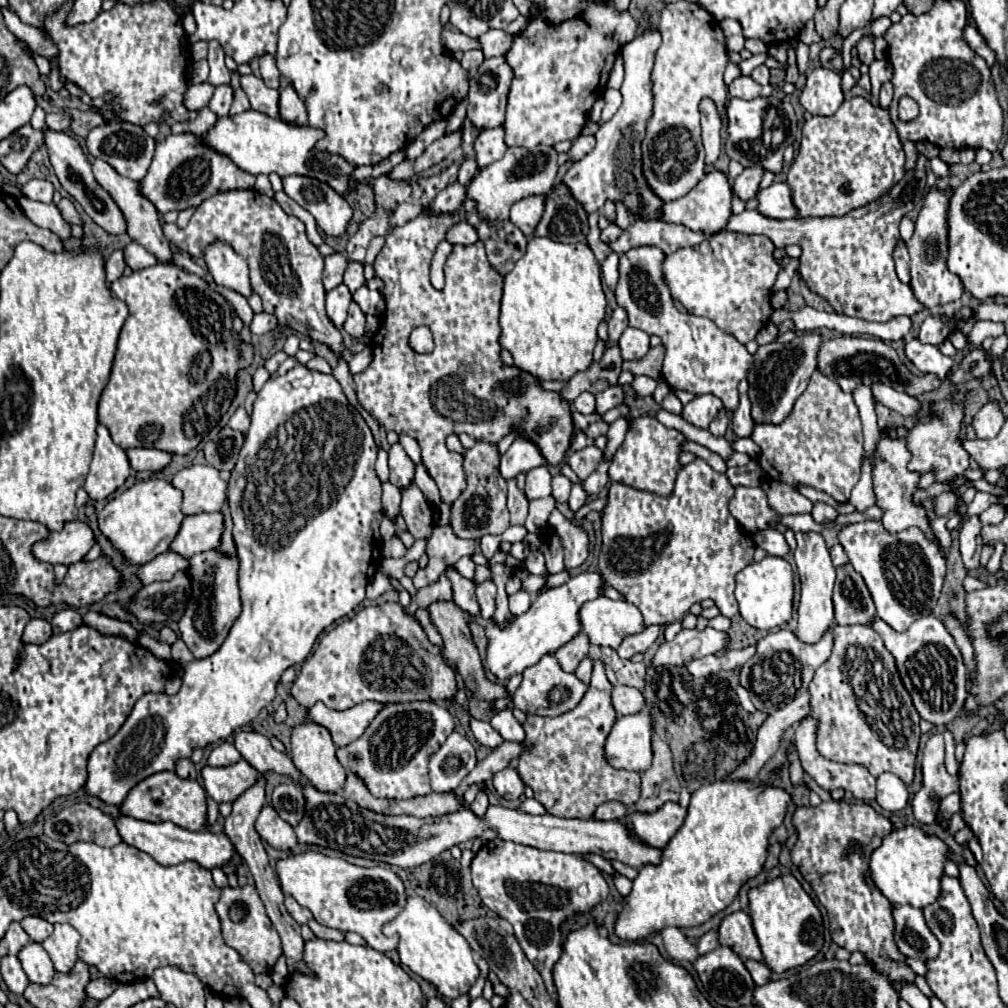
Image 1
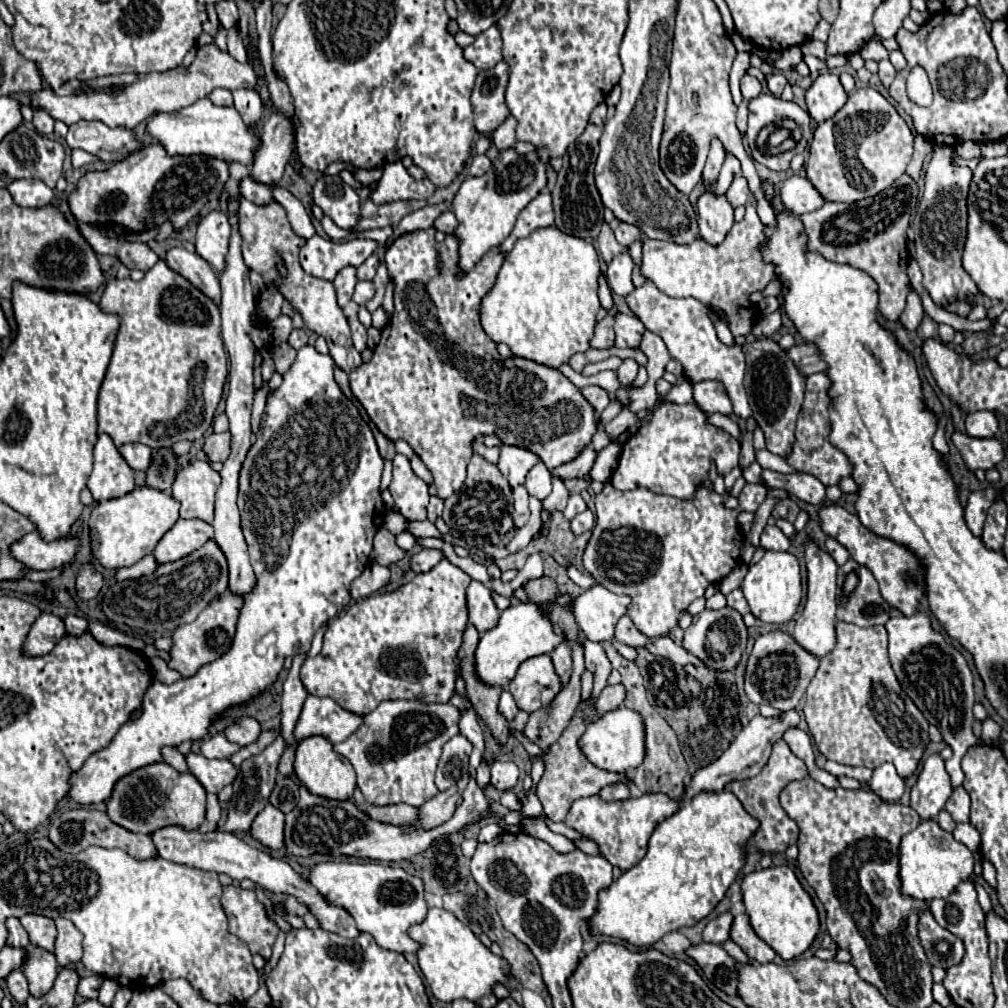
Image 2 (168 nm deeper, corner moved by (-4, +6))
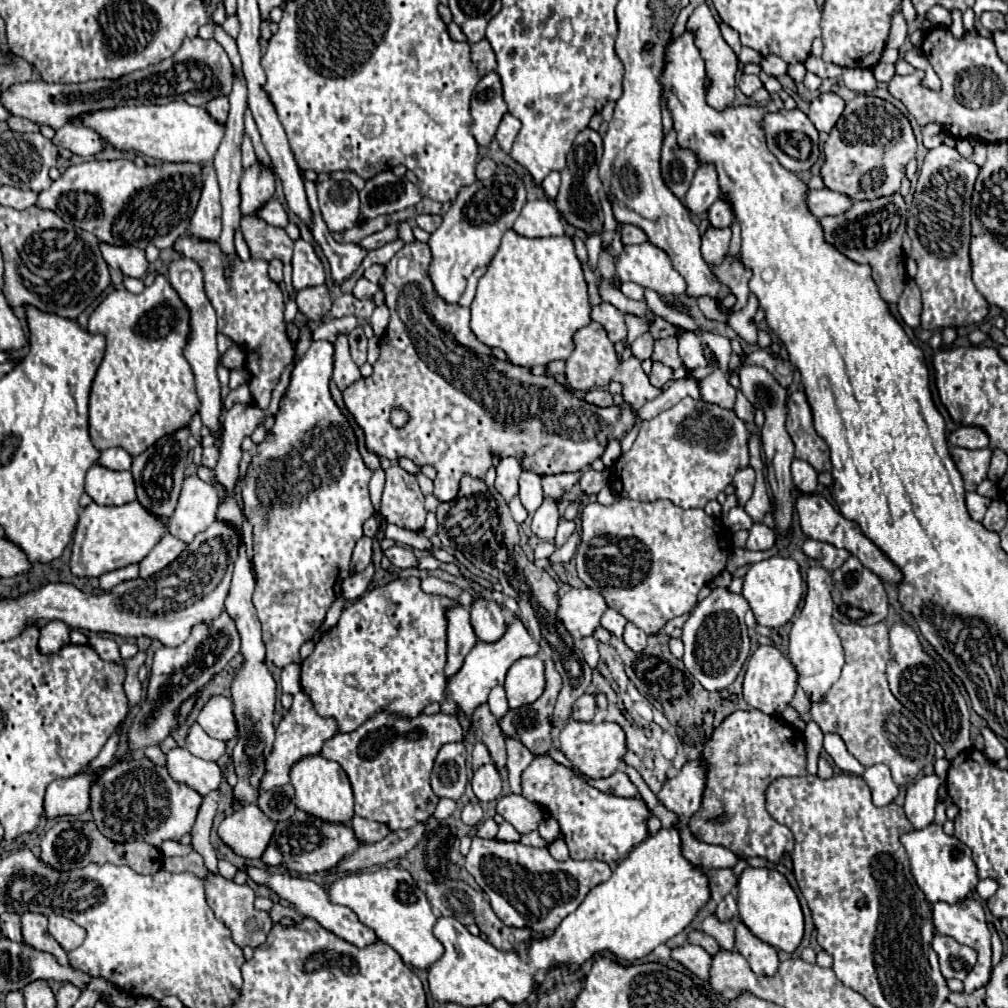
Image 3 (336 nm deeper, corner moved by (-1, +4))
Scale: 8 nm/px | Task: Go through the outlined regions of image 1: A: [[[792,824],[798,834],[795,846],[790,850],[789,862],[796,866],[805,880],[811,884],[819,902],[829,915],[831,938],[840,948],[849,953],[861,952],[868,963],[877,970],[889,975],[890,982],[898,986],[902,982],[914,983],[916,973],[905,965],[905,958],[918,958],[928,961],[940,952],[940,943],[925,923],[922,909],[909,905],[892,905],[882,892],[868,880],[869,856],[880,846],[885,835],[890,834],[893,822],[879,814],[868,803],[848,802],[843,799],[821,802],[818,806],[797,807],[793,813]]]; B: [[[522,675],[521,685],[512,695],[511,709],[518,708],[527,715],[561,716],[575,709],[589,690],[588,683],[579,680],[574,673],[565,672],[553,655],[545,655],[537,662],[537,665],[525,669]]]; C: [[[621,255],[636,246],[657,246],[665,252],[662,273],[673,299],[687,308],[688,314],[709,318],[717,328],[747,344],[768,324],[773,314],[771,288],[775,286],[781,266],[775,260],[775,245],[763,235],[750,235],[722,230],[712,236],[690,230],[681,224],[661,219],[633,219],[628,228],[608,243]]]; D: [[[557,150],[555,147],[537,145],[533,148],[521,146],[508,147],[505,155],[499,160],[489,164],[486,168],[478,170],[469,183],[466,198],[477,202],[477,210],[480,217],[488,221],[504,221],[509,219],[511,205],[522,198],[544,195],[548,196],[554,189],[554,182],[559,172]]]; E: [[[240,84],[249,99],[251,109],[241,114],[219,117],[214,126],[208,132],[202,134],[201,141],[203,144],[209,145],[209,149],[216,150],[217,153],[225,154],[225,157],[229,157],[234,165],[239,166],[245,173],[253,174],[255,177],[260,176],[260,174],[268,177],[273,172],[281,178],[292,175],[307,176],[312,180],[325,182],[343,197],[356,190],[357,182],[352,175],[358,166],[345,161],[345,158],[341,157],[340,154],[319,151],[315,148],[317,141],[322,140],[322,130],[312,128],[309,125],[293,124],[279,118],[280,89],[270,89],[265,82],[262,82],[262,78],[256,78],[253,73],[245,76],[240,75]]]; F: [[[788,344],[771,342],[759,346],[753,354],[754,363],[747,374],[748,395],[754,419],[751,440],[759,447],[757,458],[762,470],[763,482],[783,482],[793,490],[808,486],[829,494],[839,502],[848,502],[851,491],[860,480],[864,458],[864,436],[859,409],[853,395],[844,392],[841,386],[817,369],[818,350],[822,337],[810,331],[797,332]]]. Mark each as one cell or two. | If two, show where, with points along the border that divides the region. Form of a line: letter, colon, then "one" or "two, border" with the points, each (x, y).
A: two, border (892, 905), (892, 937), (896, 948), (905, 957)
B: one
C: two, border (708, 237), (696, 245), (681, 247), (666, 255)
D: one
E: two, border (251, 109), (256, 109), (271, 117), (278, 118)
F: two, border (816, 368), (810, 375), (806, 387), (781, 421), (778, 423), (754, 421)

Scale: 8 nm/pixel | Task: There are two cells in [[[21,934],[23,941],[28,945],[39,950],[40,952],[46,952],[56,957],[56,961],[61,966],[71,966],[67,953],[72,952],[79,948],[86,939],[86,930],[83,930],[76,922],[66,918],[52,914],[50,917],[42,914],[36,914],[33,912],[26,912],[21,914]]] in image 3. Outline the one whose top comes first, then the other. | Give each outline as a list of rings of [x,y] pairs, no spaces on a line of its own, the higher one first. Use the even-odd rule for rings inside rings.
[[[33,912],[21,914],[21,934],[23,941],[28,946],[35,948],[35,950],[52,954],[52,956],[56,957],[56,961],[59,962],[59,965],[65,967],[71,966],[67,953],[64,952],[58,942],[50,936],[48,924],[49,920],[47,916],[42,914]]]
[[[52,914],[47,919],[49,920],[48,932],[50,936],[58,942],[64,952],[70,953],[84,943],[86,930],[83,930],[80,925],[70,920],[70,918]]]

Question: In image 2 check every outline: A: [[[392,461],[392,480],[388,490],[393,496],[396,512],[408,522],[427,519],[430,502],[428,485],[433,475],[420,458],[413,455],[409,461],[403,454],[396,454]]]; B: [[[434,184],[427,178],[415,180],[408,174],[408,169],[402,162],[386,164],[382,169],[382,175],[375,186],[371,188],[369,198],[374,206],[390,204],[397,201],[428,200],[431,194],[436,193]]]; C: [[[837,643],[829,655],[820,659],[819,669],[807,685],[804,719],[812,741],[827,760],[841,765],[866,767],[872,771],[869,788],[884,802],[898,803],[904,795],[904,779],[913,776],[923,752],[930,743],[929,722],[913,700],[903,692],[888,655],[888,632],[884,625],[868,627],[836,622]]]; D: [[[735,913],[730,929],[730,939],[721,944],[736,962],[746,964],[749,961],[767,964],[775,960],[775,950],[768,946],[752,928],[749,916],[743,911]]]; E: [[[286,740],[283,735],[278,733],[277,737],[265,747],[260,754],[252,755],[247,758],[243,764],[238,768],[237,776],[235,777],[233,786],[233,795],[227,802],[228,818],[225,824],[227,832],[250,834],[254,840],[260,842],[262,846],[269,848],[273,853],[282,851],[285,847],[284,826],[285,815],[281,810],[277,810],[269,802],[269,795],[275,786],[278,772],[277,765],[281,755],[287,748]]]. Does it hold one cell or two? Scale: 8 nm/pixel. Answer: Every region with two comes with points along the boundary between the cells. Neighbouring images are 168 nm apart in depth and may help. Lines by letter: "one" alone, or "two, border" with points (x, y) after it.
A: two, border (410, 461), (412, 471), (427, 485)
B: one
C: two, border (872, 771), (881, 763), (888, 761), (893, 764), (896, 772), (903, 779)
D: two, border (729, 939), (732, 939), (738, 945), (749, 960)
E: two, border (270, 803), (252, 820), (248, 832)

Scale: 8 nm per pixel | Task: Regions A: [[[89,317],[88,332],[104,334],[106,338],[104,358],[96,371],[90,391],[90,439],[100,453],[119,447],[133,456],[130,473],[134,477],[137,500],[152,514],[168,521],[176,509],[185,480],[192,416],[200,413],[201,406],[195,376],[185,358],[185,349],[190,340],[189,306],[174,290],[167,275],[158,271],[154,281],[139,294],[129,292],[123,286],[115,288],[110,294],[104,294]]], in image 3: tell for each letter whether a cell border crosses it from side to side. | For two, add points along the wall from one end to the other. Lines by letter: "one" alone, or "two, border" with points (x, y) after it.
A: two, border (188, 429), (182, 428), (164, 437), (160, 437), (133, 457)

